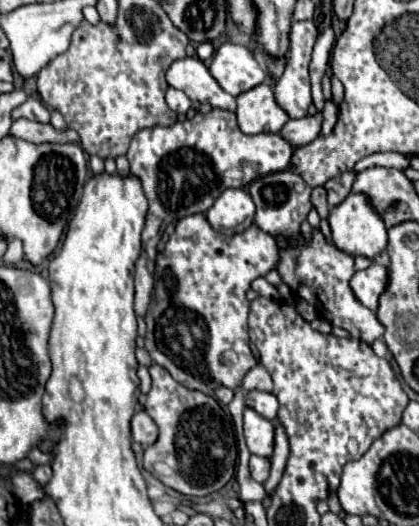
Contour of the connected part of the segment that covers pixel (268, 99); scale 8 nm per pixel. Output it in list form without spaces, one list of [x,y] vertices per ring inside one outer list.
[[[261,83],[245,93],[241,93],[237,97],[237,123],[239,123],[239,129],[245,133],[245,135],[257,135],[257,133],[279,133],[281,127],[289,121],[289,117],[285,115],[285,111],[281,111],[281,107],[277,107],[277,101],[275,101],[275,95],[273,95],[273,89],[269,83]]]

